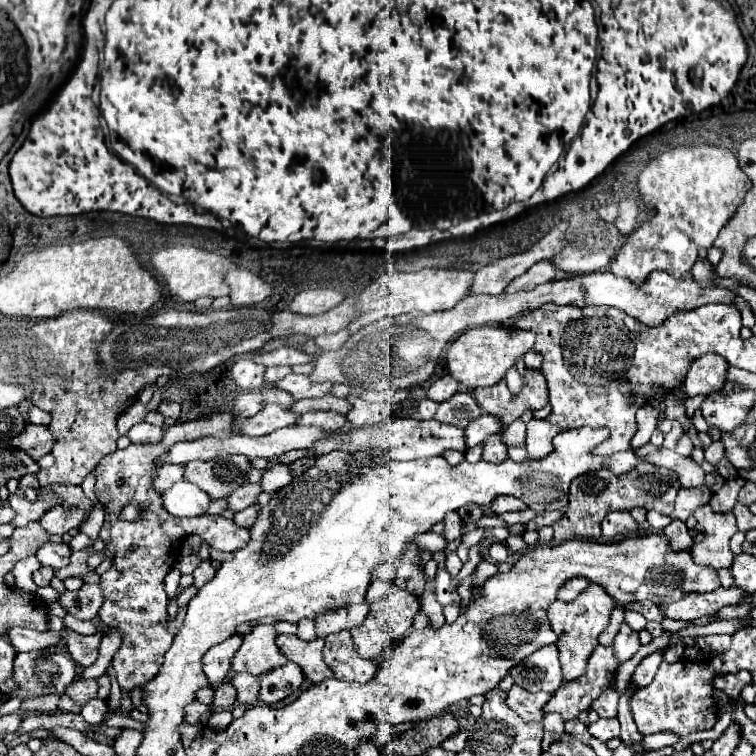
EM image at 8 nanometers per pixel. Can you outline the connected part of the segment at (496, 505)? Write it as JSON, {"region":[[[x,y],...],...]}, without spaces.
{"region":[[[500,495],[500,497],[496,497],[496,499],[492,501],[490,509],[492,509],[496,515],[500,515],[500,513],[504,513],[504,511],[522,511],[522,509],[526,509],[526,503],[524,503],[522,499],[516,499],[516,497]]]}

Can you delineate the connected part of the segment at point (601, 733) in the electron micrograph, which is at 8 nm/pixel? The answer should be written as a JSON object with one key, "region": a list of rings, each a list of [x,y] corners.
{"region":[[[612,717],[612,719],[598,719],[596,723],[588,725],[588,731],[594,737],[598,737],[600,741],[608,741],[608,739],[620,735],[620,721],[616,717]]]}

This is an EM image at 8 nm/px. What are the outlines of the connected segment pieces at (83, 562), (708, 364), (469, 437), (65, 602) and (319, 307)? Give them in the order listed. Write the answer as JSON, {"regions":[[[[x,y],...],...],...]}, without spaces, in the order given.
{"regions":[[[[88,547],[88,549],[82,549],[82,551],[72,551],[70,555],[70,563],[64,567],[64,569],[56,569],[56,577],[66,581],[68,577],[86,577],[90,573],[90,565],[88,565],[88,559],[90,555],[94,555],[96,549],[94,547]]],[[[714,353],[694,359],[684,381],[686,393],[694,397],[700,393],[708,395],[712,391],[718,391],[726,383],[726,369],[728,369],[726,361],[722,361],[722,357]]],[[[480,415],[478,419],[470,421],[470,425],[464,429],[464,439],[466,439],[466,451],[476,447],[478,443],[484,441],[486,435],[490,433],[500,433],[502,427],[500,427],[500,421],[498,417],[490,417],[490,415]]],[[[84,583],[78,591],[61,593],[58,602],[78,619],[94,619],[104,603],[104,591],[100,589],[100,583]]],[[[326,287],[326,289],[306,289],[294,297],[290,311],[300,315],[320,315],[334,309],[344,299],[344,293]]]]}

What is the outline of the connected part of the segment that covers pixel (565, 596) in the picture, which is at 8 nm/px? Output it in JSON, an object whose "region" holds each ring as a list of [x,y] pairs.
{"region":[[[572,577],[572,581],[566,581],[562,587],[560,587],[560,591],[558,591],[558,599],[560,601],[572,601],[574,597],[578,597],[578,593],[582,591],[582,589],[586,589],[586,585],[588,585],[588,579],[586,577]]]}

